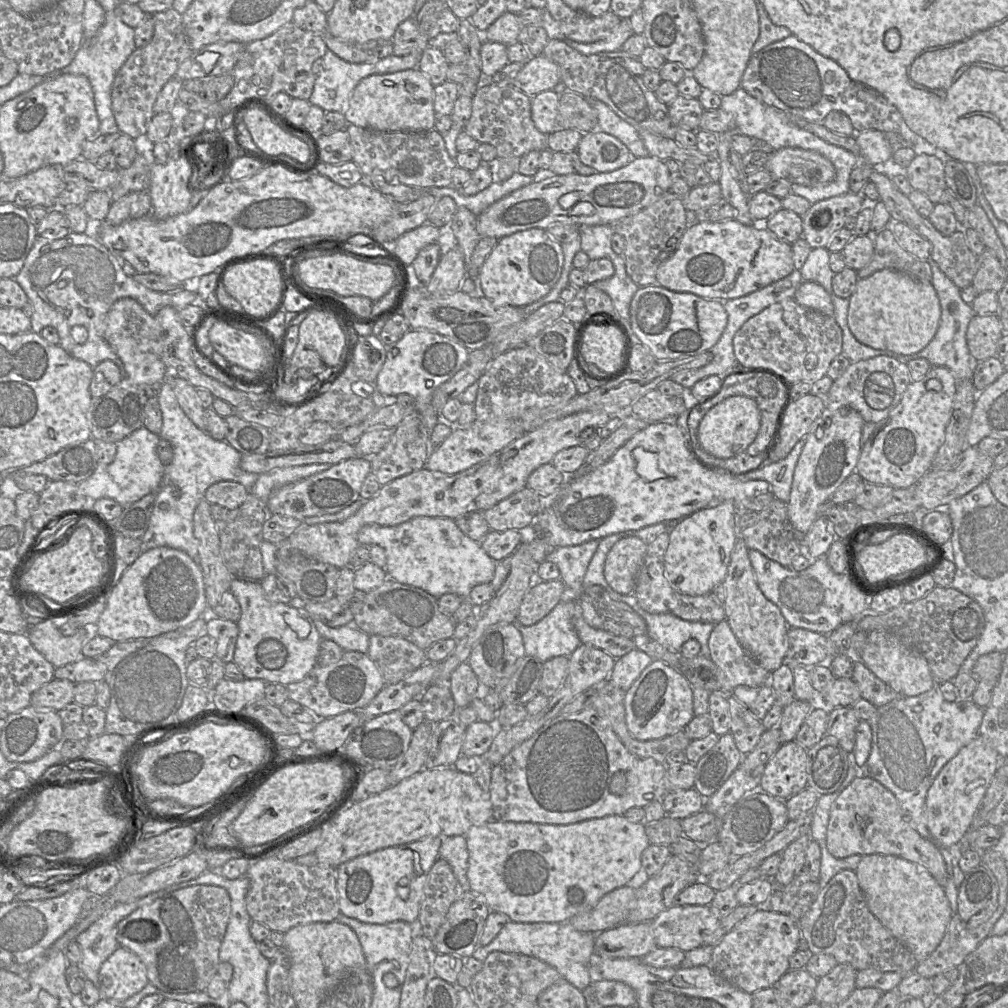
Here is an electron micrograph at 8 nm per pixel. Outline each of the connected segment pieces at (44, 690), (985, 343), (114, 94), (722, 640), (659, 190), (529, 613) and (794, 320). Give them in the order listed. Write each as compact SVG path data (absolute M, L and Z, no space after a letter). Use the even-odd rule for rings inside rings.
M54 678L32 695L31 706L59 712L74 702L74 688L73 682Z
M975 314L968 325L966 341L975 361L996 356L997 345L1004 334L998 314Z
M173 8L151 16L154 34L151 41L142 48L136 48L114 79L111 92L112 110L119 132L145 144L148 125L154 116L153 106L164 85L175 77L179 66L194 51L185 34L182 15Z
M726 619L714 625L708 649L709 658L719 668L721 692L732 694L739 685L760 687L771 684L771 672L742 647Z
M650 155L647 157L636 157L626 166L611 172L598 172L590 176L584 176L578 173L555 175L540 182L533 182L492 204L477 216L477 231L481 237L495 237L500 239L515 232L531 228L546 229L549 225L556 222L564 222L578 226L613 226L619 220L636 214L650 206L670 191L674 176L664 161ZM581 201L590 202L594 207L594 213L591 215L575 215L573 213L573 207Z
M561 579L540 582L525 594L516 624L531 626L547 616L566 597L566 586Z
M785 299L745 322L733 338L733 351L739 366L769 370L788 385L813 383L827 374L831 362L842 353L842 330L833 316Z

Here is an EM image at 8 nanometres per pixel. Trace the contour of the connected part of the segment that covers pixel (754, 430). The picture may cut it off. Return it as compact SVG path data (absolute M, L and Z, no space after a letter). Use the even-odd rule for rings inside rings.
M747 396L728 397L713 406L702 418L697 438L702 448L720 459L732 458L746 451L760 429L760 410L756 402Z

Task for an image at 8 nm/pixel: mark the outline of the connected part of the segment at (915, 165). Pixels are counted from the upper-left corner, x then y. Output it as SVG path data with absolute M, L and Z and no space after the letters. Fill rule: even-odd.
M919 153L906 167L905 176L914 190L923 192L933 204L940 201L946 182L943 159Z

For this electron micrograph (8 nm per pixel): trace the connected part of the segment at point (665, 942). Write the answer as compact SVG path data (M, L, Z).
M673 905L655 917L650 926L657 947L676 948L686 953L702 946L704 940L715 931L720 919L710 906Z

